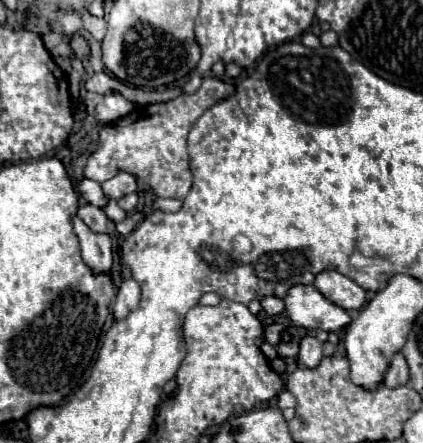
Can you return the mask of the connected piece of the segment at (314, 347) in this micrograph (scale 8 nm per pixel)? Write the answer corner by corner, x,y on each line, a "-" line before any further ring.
306,335
302,341
300,341
300,351
298,351
298,363
304,365
304,367
316,367
322,359
322,343
312,337
312,335

